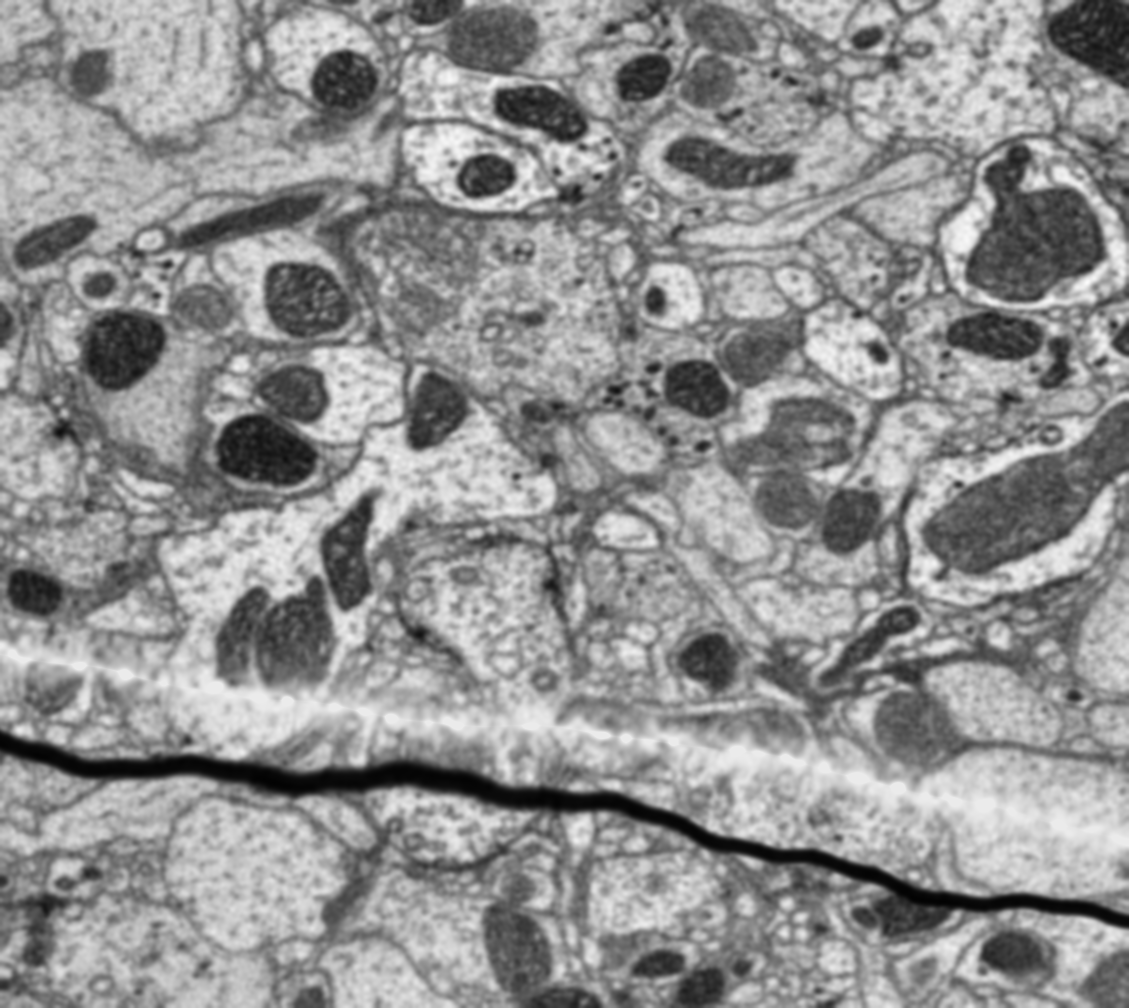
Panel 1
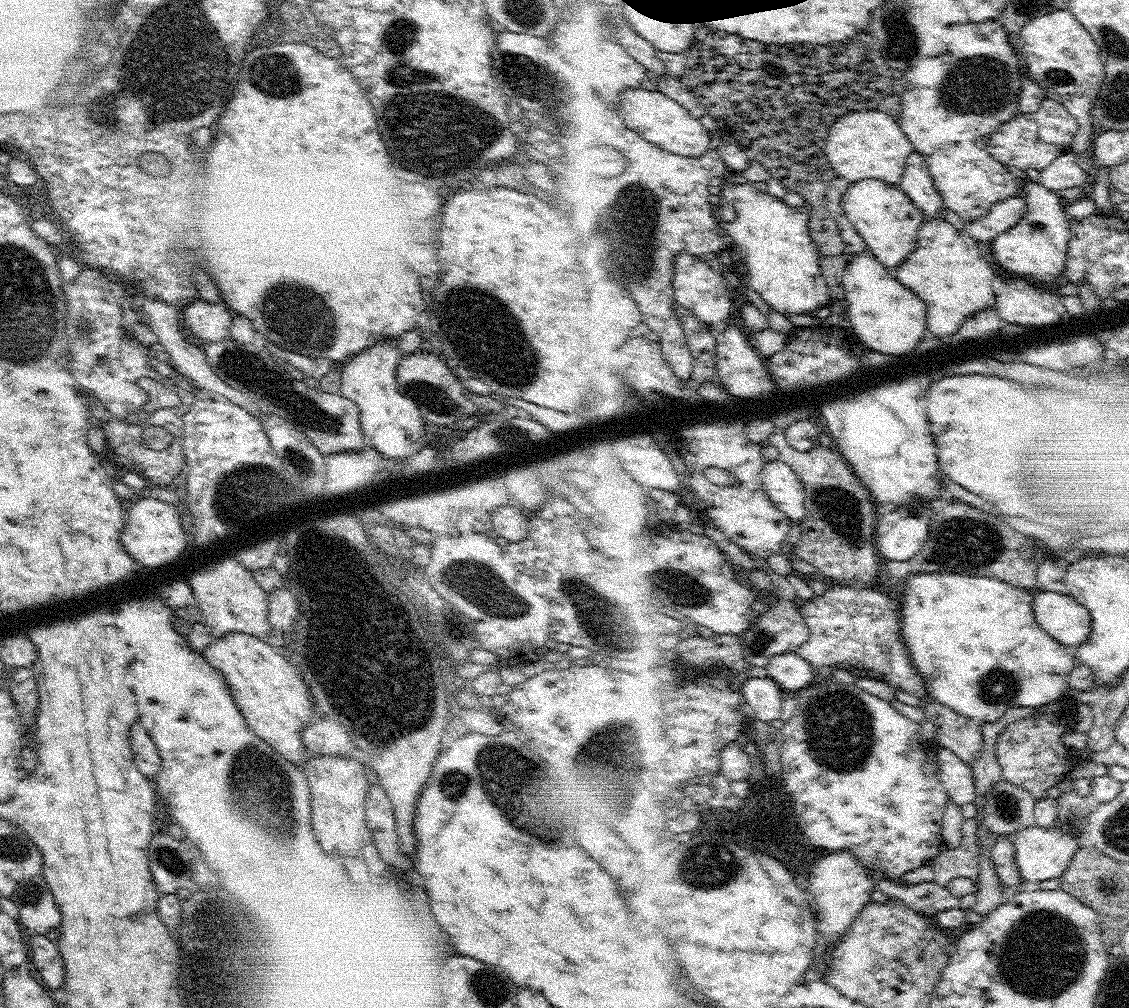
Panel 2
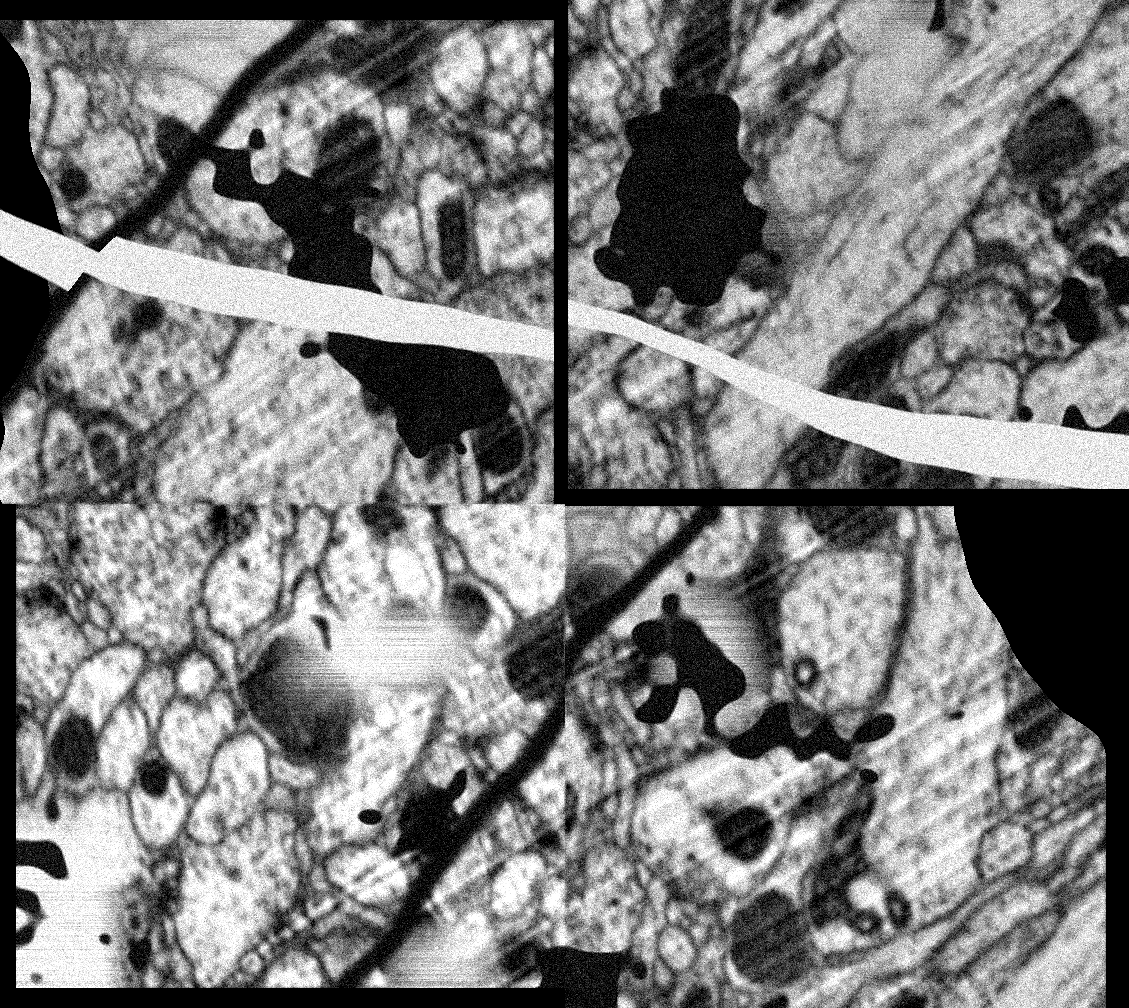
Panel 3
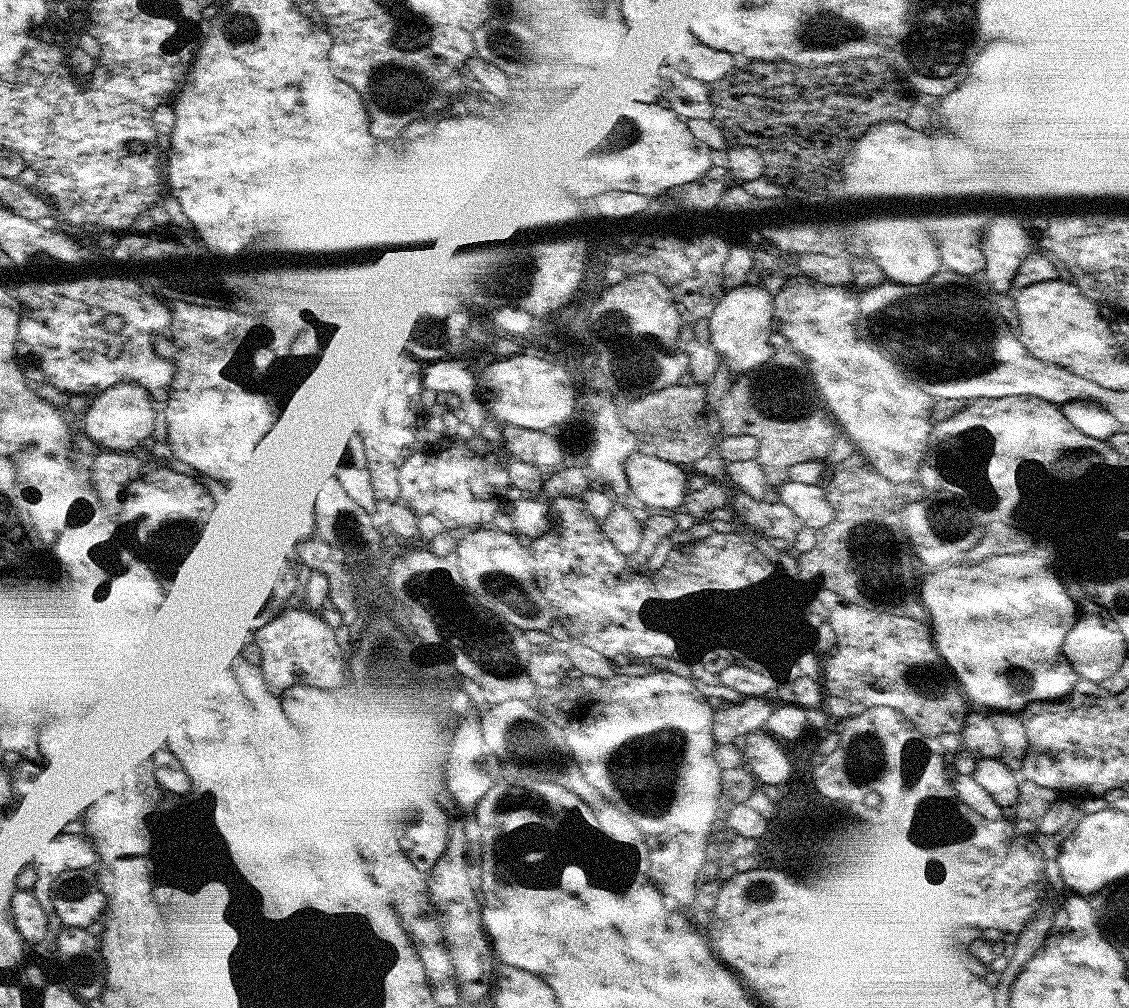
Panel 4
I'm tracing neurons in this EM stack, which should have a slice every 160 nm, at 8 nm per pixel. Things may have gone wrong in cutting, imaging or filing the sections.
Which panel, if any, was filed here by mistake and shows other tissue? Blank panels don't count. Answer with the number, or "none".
1

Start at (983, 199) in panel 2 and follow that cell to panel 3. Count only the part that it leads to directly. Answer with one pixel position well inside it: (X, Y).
(125, 736)

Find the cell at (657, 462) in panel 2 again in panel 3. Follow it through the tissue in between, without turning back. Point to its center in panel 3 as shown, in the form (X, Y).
(515, 882)

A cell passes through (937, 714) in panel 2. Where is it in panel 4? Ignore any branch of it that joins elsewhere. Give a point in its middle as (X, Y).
(981, 740)

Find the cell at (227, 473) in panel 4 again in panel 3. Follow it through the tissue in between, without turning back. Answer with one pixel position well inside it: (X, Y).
(572, 287)

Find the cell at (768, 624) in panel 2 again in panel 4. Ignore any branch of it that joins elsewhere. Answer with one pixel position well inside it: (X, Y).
(752, 684)

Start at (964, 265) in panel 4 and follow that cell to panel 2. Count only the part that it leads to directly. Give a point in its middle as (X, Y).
(946, 271)

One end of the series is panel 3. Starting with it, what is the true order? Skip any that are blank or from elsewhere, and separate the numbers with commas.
3, 4, 2

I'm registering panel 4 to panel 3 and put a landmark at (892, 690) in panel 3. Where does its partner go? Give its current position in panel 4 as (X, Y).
(724, 960)

